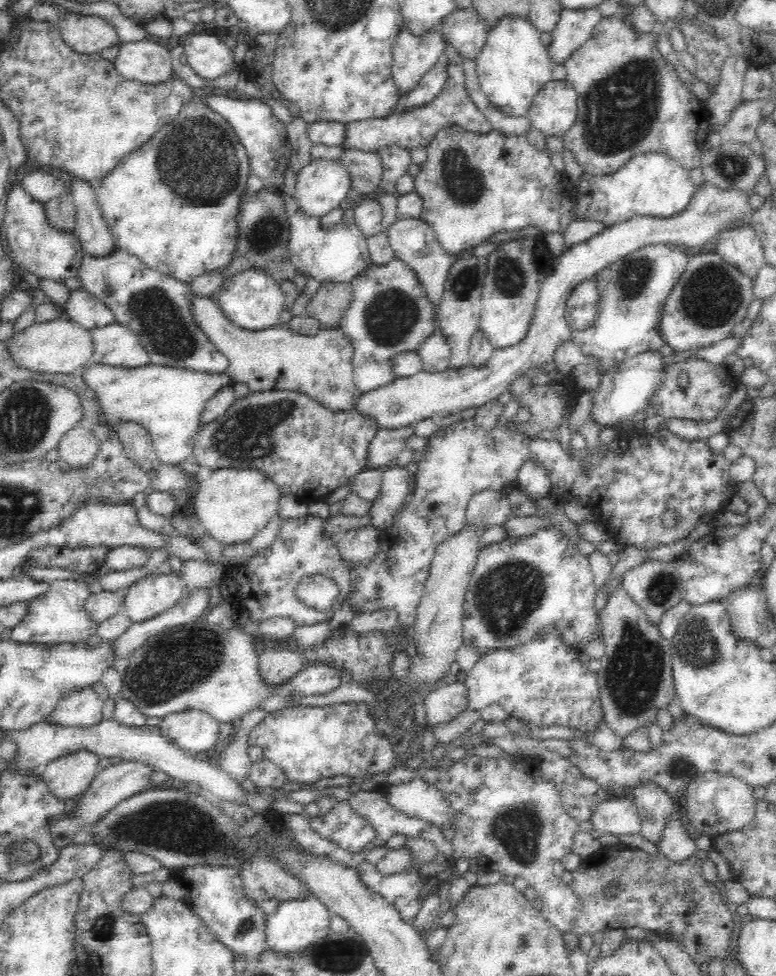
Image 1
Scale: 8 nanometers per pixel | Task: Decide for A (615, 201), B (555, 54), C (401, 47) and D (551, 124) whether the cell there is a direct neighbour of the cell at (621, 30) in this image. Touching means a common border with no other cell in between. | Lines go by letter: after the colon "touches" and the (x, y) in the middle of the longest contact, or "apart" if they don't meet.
A: touches (635, 155)
B: touches (583, 42)
C: apart
D: touches (577, 107)

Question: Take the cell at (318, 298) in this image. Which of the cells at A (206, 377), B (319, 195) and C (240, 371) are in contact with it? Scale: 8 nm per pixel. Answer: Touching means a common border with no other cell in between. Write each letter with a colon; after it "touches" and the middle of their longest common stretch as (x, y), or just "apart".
A: apart
B: apart
C: touches (329, 327)

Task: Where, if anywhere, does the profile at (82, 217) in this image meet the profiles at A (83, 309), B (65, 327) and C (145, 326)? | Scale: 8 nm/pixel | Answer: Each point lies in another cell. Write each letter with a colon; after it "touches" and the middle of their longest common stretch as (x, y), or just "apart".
A: apart
B: apart
C: touches (101, 257)

